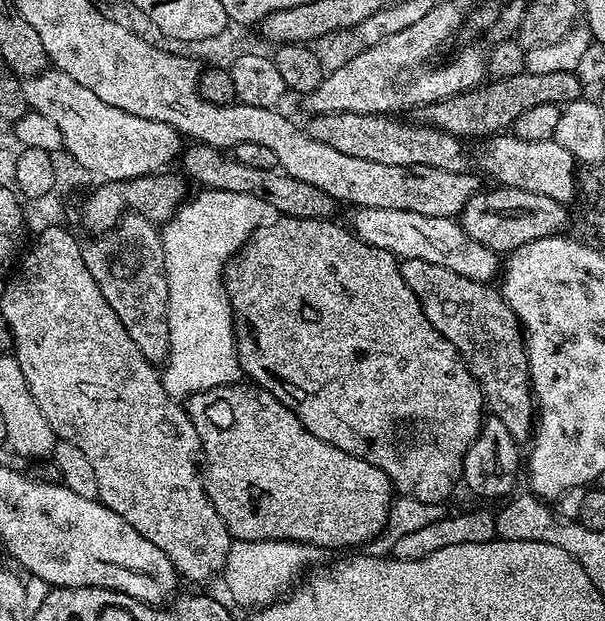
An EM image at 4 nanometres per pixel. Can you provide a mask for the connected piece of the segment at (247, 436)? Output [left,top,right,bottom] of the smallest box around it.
[187,380,395,550]

